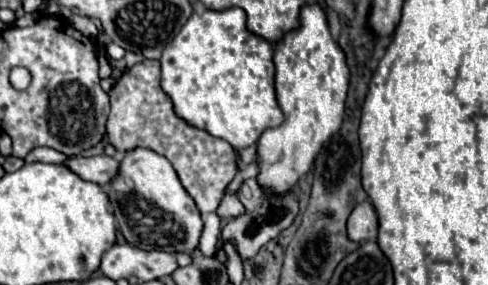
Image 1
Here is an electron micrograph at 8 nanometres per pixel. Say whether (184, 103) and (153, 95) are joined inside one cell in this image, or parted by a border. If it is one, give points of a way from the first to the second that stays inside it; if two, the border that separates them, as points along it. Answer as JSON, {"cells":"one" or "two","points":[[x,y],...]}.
{"cells":"two","points":[[160,59],[160,85],[171,97],[175,112],[191,126],[206,130],[211,136],[226,140],[238,151]]}

